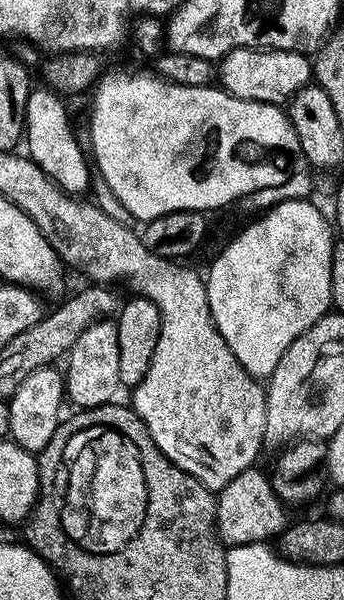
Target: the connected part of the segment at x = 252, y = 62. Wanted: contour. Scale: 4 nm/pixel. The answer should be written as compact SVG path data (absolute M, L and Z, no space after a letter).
M240 47L230 55L226 55L219 63L220 86L230 95L247 101L285 105L309 82L311 82L311 59L308 54L299 51Z

